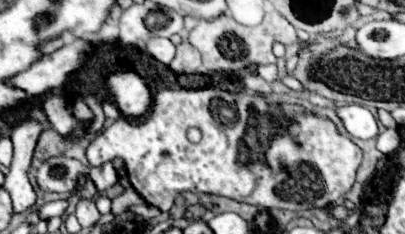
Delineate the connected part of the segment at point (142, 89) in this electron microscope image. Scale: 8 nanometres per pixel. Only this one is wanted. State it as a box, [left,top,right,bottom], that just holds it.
[106,70,154,116]

